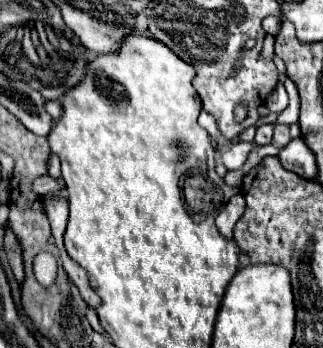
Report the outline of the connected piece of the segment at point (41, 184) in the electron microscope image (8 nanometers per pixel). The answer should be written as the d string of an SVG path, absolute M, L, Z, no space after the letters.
M44 174L44 176L40 176L40 178L36 178L36 180L32 182L32 190L34 190L36 194L40 194L40 196L58 190L58 186L60 186L60 182L56 182L56 180L54 180L52 176L48 176L48 174Z

